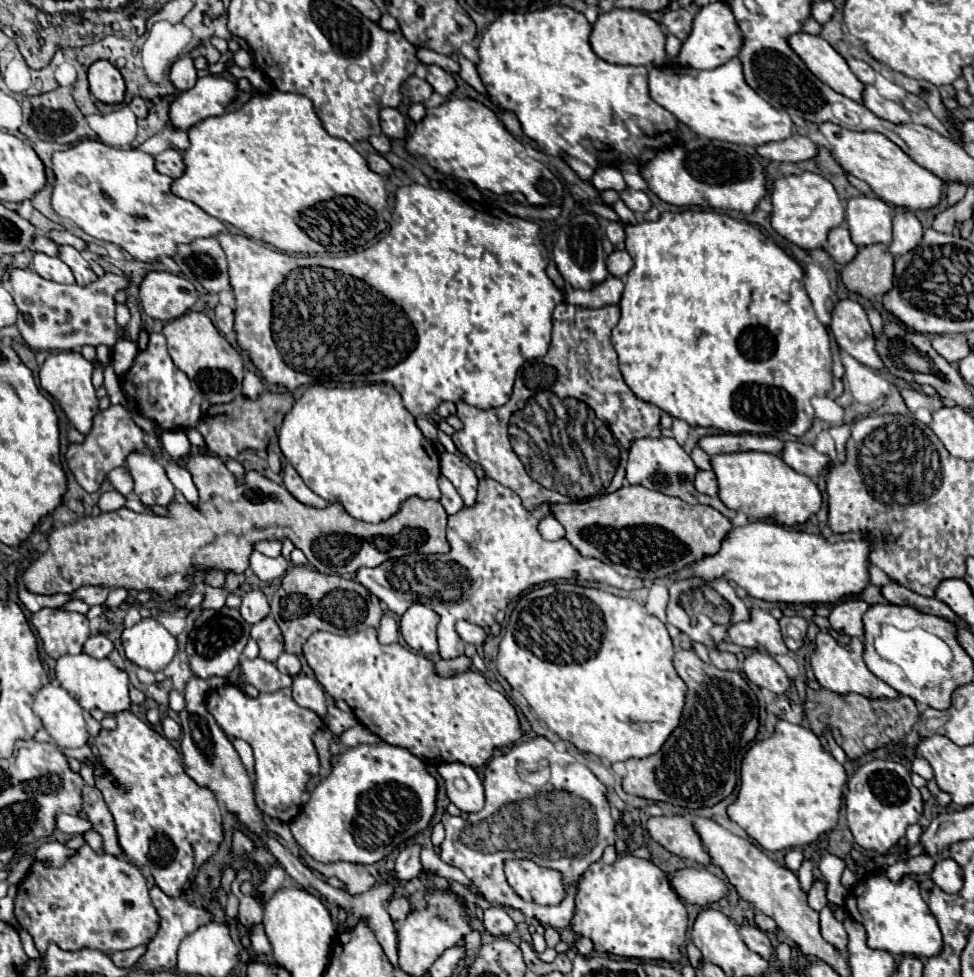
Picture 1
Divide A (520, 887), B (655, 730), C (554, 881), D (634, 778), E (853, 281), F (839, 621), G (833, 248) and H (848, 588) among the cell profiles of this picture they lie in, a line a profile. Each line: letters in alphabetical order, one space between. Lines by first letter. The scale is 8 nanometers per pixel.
A C
B
D
E
F
G
H

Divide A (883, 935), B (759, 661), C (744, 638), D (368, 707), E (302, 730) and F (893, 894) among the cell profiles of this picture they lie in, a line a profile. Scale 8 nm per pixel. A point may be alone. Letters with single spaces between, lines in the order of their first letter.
A F
B
C
D
E

